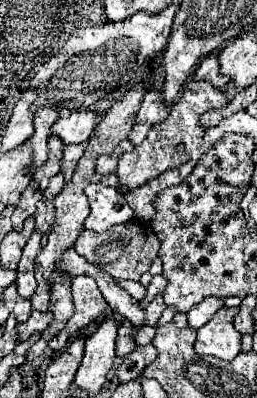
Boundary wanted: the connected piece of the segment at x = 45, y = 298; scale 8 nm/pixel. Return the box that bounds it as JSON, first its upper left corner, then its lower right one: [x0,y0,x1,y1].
[31,268,51,312]

